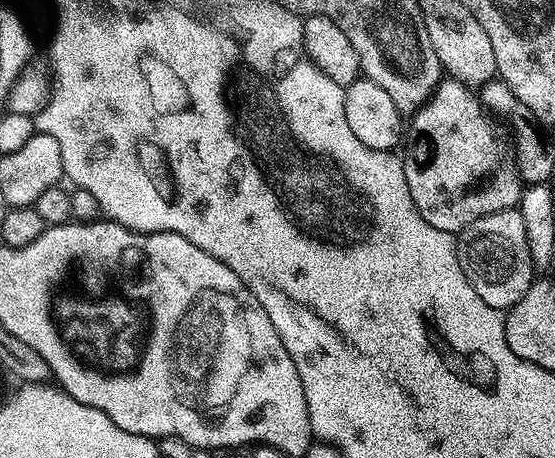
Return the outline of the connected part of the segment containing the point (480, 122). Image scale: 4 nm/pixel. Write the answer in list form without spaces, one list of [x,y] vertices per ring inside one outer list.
[[[454,79],[440,80],[439,85],[432,90],[431,97],[410,114],[401,160],[405,183],[409,183],[409,195],[413,195],[413,203],[421,219],[425,219],[429,227],[437,227],[437,231],[458,235],[465,227],[469,227],[469,223],[485,215],[518,206],[523,197],[525,182],[519,174],[515,146],[508,138],[506,141],[499,134],[494,123],[496,124],[487,106],[480,101],[478,92],[472,86],[463,85]]]

